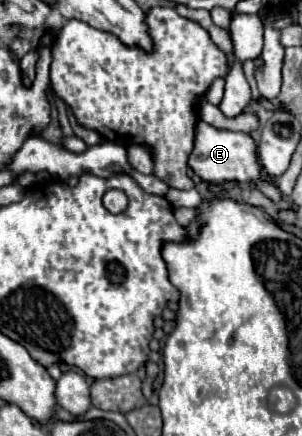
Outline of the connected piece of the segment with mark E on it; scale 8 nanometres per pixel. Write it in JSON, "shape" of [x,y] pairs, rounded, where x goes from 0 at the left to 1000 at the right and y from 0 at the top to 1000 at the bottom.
{"shape":[[[659,275],[646,298],[646,339],[626,358],[626,381],[646,399],[659,399],[685,417],[825,417],[838,422],[864,445],[877,445],[904,463],[930,463],[937,445],[917,431],[911,417],[891,417],[871,408],[871,385],[851,362],[851,330],[831,307],[811,303],[738,303],[719,294],[699,294],[692,284],[672,284]]]}

